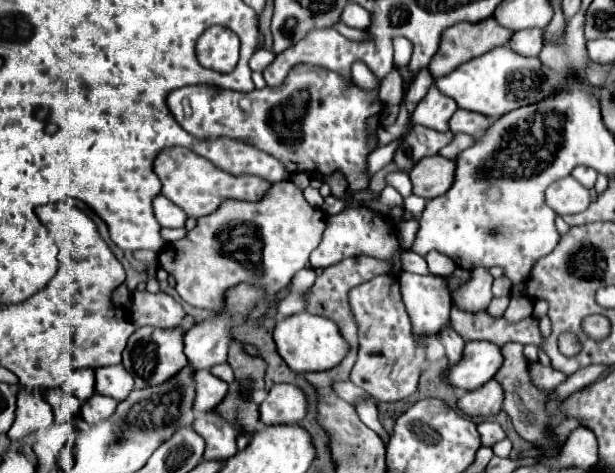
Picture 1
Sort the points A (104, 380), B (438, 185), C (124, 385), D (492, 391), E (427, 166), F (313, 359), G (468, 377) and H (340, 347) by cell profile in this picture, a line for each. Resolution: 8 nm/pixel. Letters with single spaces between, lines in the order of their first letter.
A C
B E
D
F H
G

